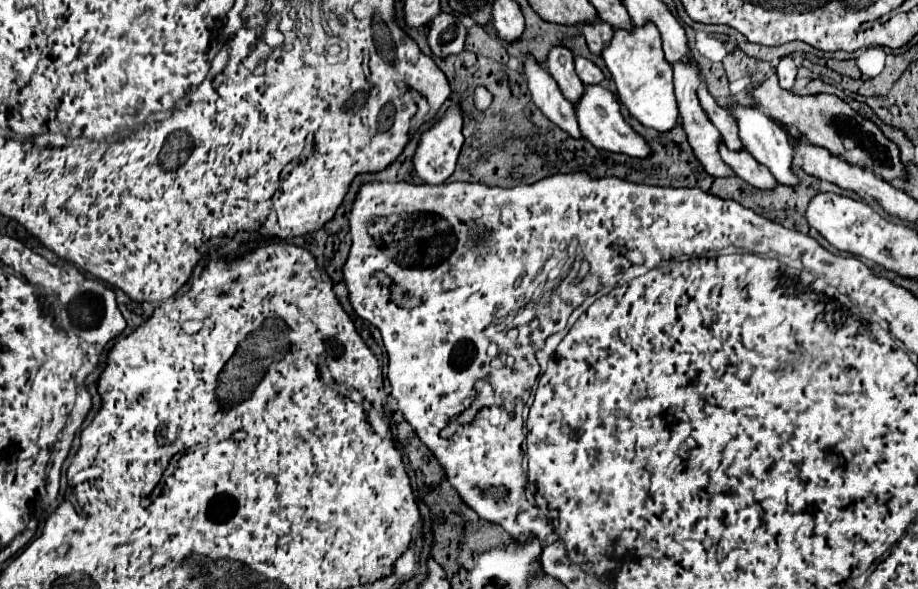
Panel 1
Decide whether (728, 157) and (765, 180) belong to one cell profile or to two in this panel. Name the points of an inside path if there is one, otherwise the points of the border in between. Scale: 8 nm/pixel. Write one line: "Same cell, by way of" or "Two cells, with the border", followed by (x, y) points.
Same cell, by way of (746, 171)

